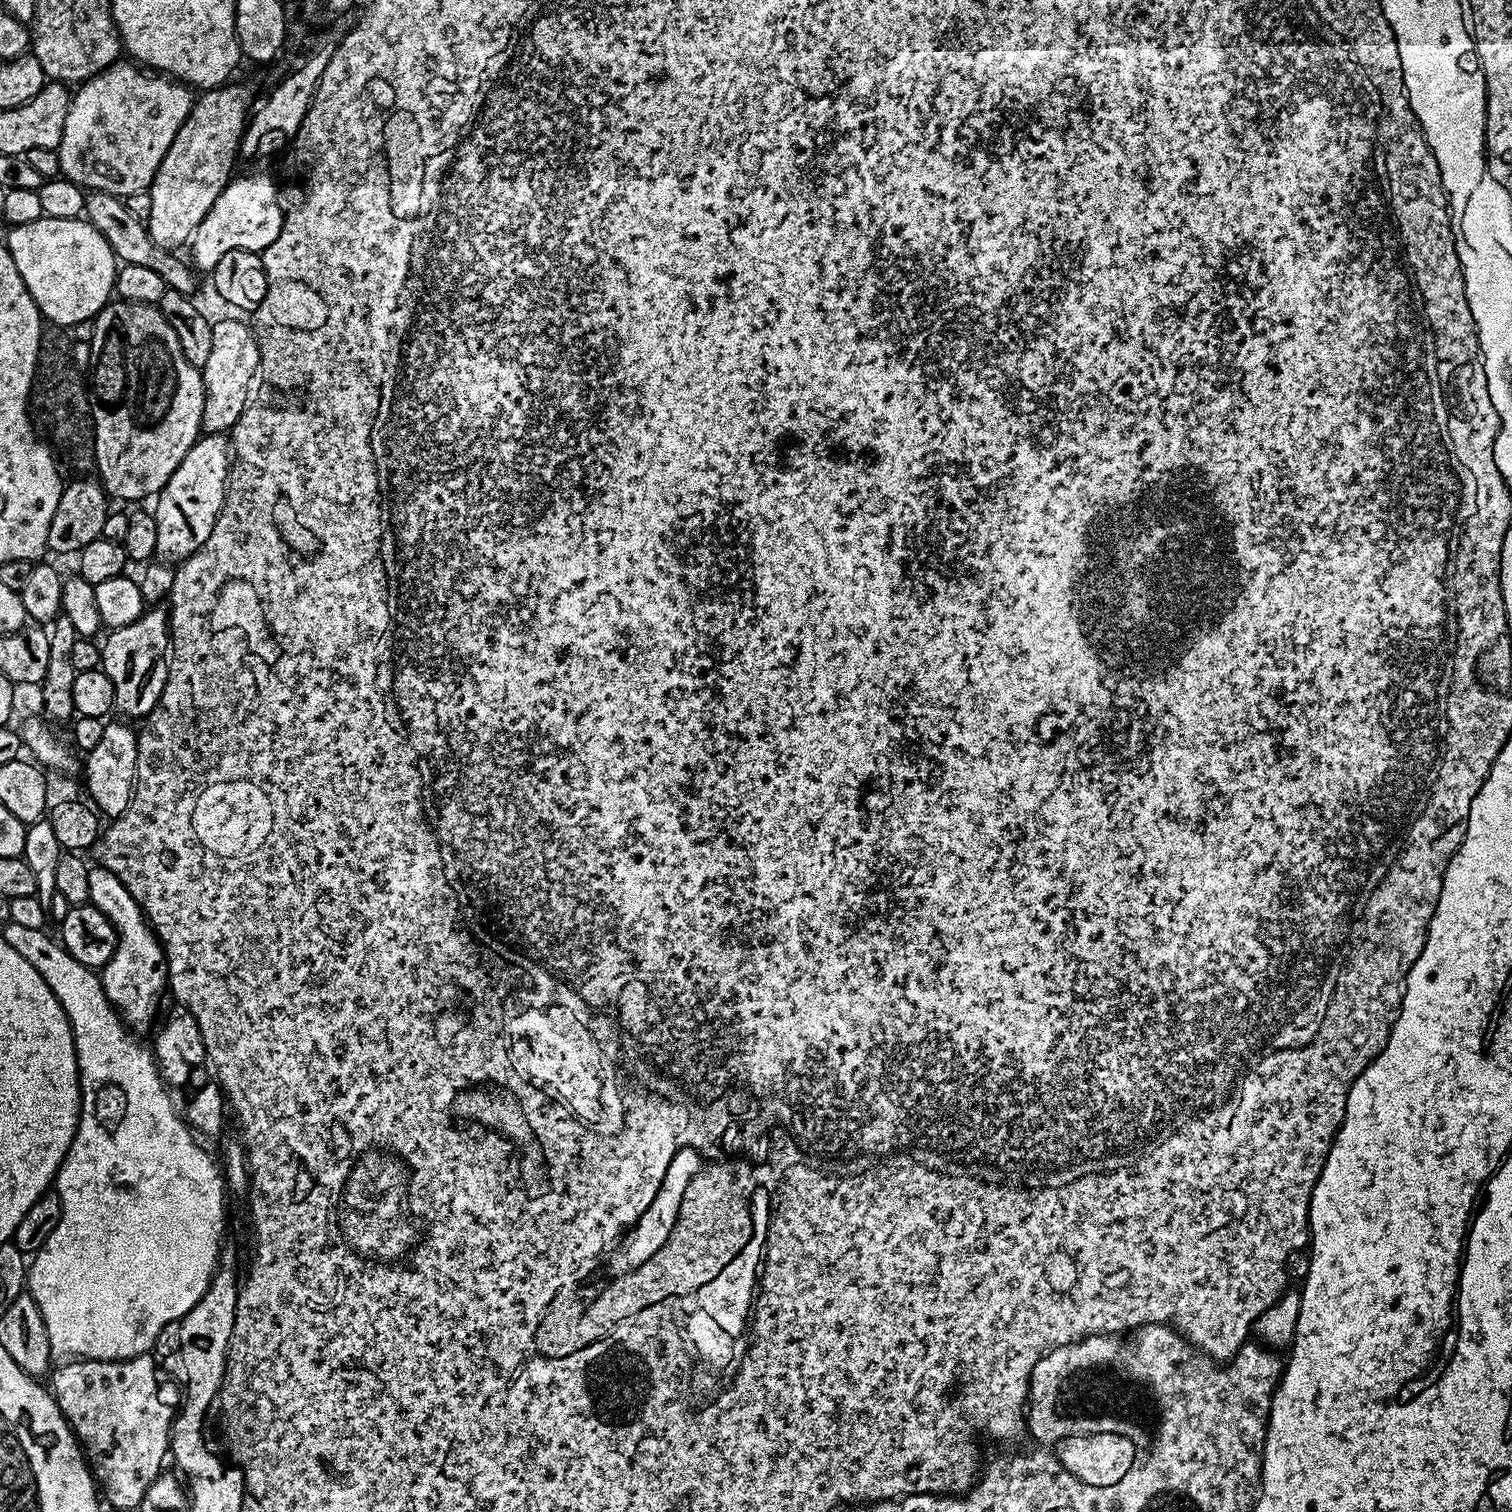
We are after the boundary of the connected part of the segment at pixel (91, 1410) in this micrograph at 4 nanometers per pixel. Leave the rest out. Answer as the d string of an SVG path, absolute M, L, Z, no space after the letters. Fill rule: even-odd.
M145 1354L129 1360L68 1362L51 1377L56 1403L86 1453L99 1491L116 1508L143 1505L146 1490L161 1475L170 1452L174 1408L160 1397L152 1358Z

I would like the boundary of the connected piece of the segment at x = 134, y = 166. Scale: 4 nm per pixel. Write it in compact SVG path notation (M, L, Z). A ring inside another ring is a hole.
M117 63L77 87L79 90L73 93L57 148L60 172L65 179L86 190L108 192L119 198L151 189L154 174L162 158L166 158L166 150L170 150L174 134L178 134L182 122L186 122L194 103L194 92L189 85L167 74L153 74L141 70L135 63L127 63Z

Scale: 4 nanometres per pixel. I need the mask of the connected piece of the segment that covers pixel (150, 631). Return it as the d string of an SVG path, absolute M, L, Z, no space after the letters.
M158 610L145 611L144 615L130 626L109 631L108 641L103 641L102 644L102 670L114 686L118 708L121 708L128 716L148 717L156 708L156 703L160 700L162 690L168 681L166 653L170 648L170 624L165 613L163 616L162 613L154 611Z

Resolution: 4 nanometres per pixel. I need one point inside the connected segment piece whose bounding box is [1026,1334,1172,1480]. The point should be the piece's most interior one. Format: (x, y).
(1099, 1384)

